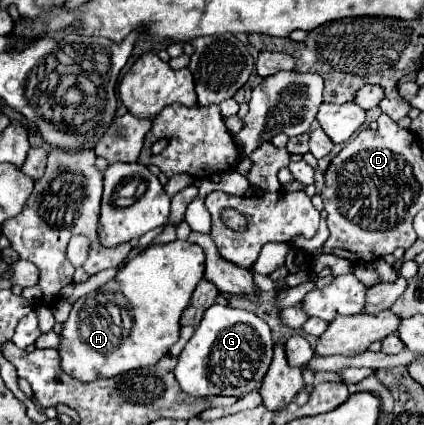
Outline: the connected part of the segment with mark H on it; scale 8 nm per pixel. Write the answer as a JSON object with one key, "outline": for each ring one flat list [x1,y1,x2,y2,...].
{"outline":[[188,241,156,243,126,263,112,281,80,297,62,329,60,365,80,381,154,365,176,343,180,315,204,277,204,251]]}

